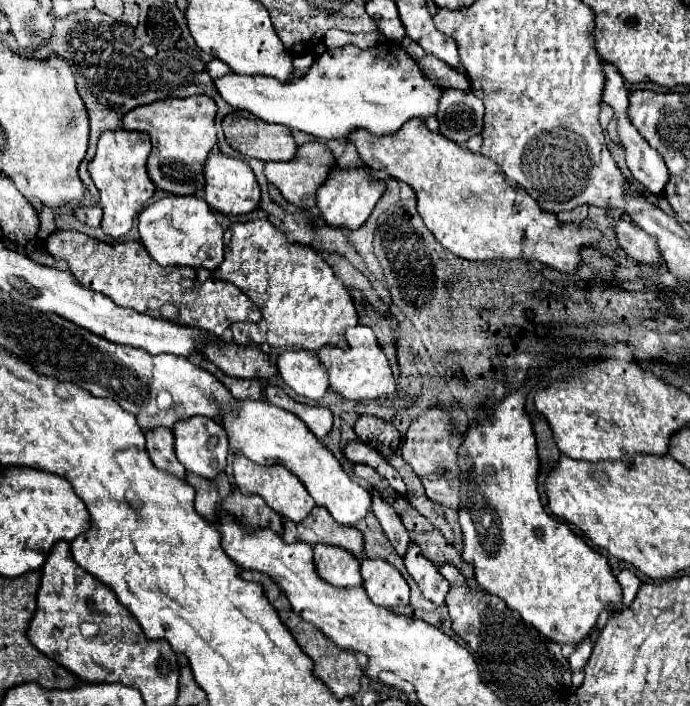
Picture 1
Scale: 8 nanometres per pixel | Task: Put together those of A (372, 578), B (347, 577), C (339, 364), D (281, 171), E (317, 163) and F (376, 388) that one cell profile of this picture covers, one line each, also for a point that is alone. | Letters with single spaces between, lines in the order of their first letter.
A
B
C F
D E

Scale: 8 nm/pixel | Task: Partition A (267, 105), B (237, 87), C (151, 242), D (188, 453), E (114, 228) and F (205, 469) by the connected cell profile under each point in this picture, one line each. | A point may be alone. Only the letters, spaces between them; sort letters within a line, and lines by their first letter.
A B
C
D F
E

